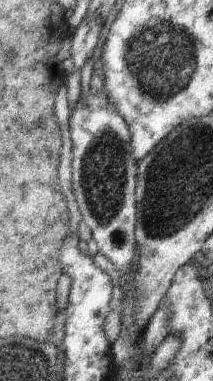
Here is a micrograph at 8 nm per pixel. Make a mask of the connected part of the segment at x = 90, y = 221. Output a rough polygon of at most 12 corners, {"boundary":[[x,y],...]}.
{"boundary":[[82,71],[72,185],[119,271],[135,257],[137,161],[110,93]]}

